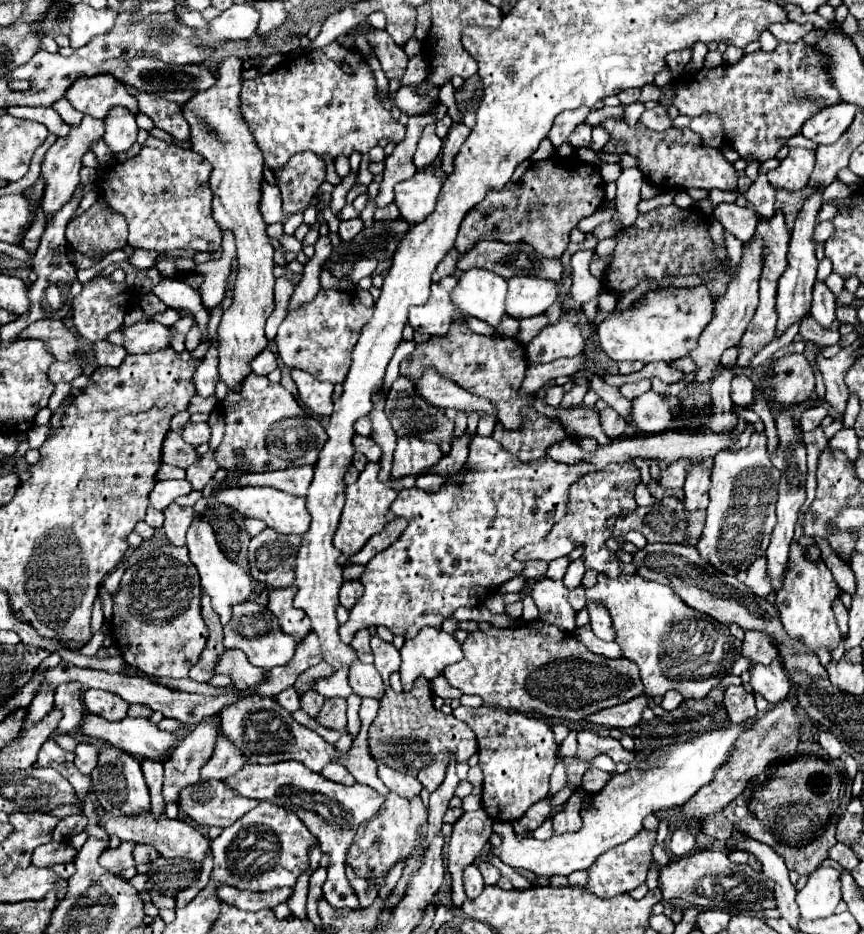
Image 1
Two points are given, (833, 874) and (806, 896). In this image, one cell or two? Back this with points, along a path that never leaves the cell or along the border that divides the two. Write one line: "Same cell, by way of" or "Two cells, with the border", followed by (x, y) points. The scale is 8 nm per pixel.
Same cell, by way of (818, 882)

